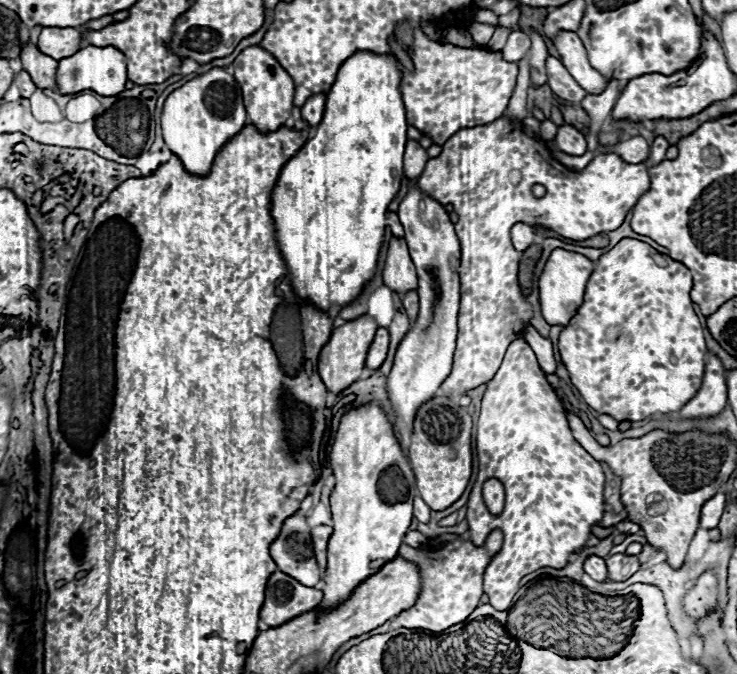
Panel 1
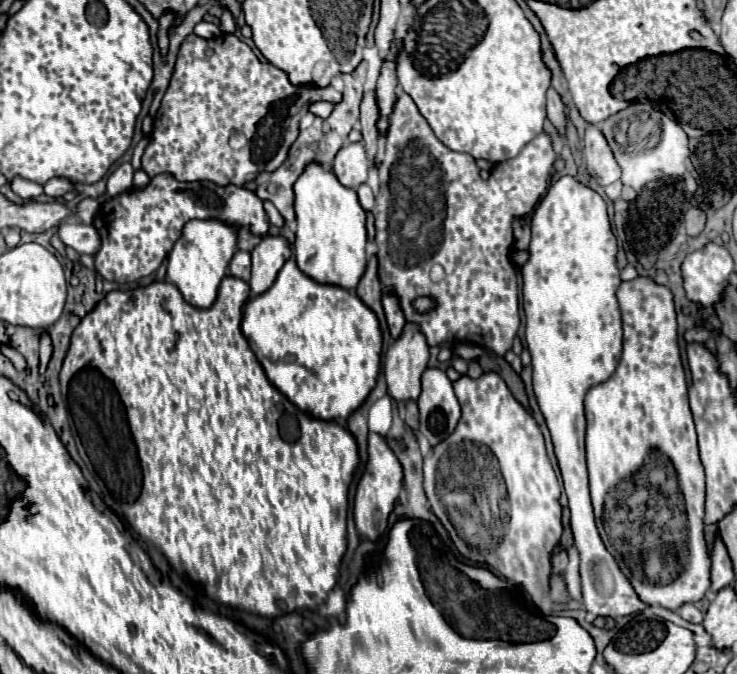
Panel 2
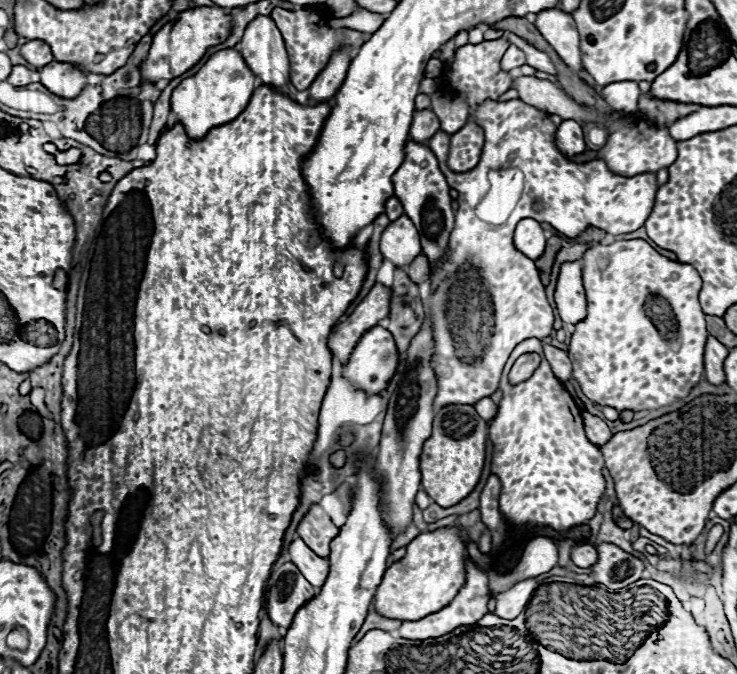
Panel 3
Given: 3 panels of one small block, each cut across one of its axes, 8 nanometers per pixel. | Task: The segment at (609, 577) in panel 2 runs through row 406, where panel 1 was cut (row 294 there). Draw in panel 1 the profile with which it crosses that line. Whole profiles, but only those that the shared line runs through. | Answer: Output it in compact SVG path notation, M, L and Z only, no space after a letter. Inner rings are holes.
M556 248L550 254L550 258L544 266L544 272L538 278L540 308L542 308L542 316L546 318L548 324L566 326L570 322L570 318L578 312L578 308L582 304L584 288L586 288L586 282L588 282L588 276L592 274L592 270L594 270L594 262L578 252L568 252L568 250Z

